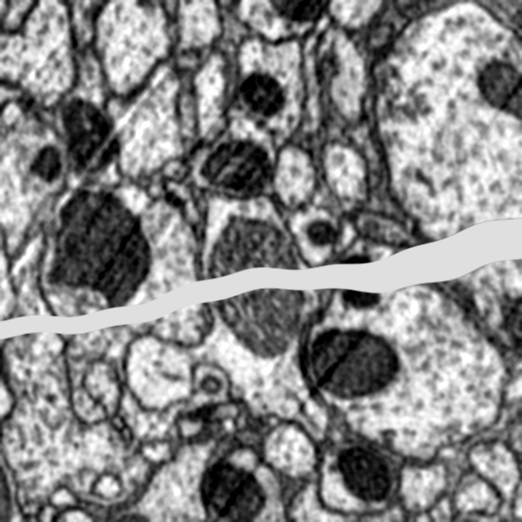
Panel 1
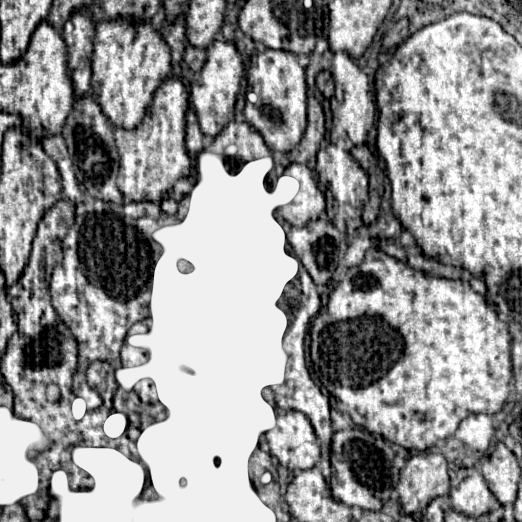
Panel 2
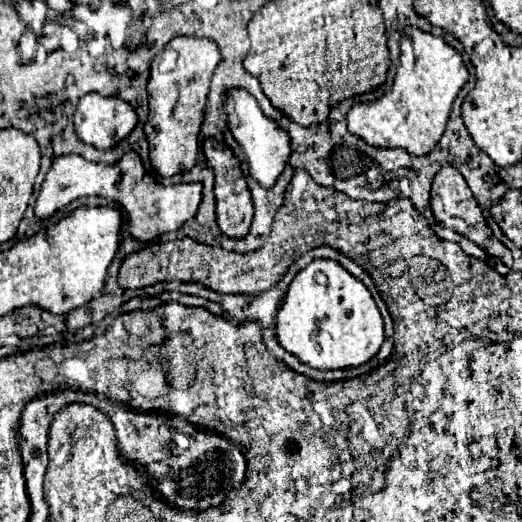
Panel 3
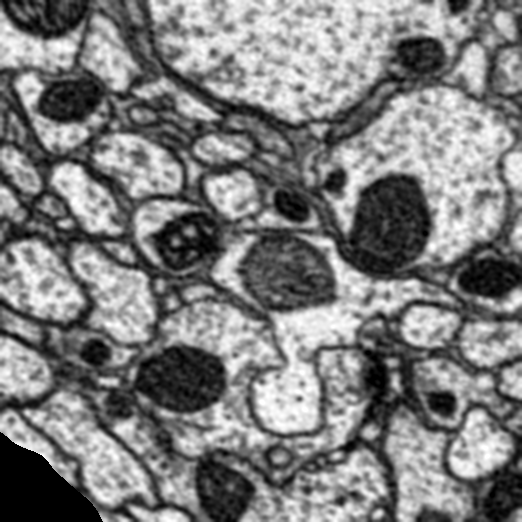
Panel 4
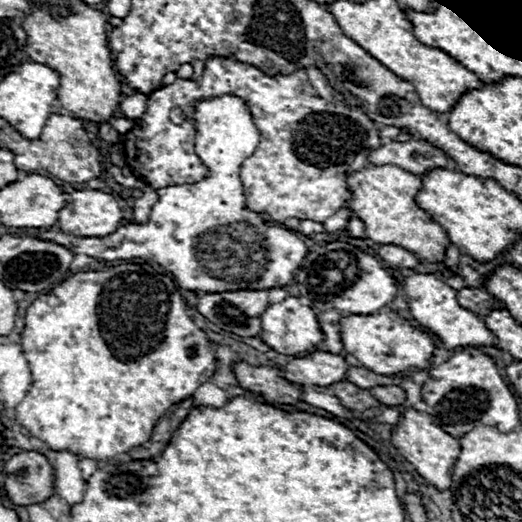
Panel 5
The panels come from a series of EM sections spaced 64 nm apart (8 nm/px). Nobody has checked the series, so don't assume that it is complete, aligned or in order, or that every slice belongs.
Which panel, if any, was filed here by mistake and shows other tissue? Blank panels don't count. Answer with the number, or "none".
3

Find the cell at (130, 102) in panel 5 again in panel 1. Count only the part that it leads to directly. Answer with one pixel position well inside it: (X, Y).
(157, 453)

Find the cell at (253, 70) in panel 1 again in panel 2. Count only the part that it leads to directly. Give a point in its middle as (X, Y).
(276, 97)

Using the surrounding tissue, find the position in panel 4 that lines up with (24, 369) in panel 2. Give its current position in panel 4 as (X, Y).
(227, 519)

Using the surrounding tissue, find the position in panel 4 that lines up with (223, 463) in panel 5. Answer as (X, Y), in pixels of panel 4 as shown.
(317, 64)

